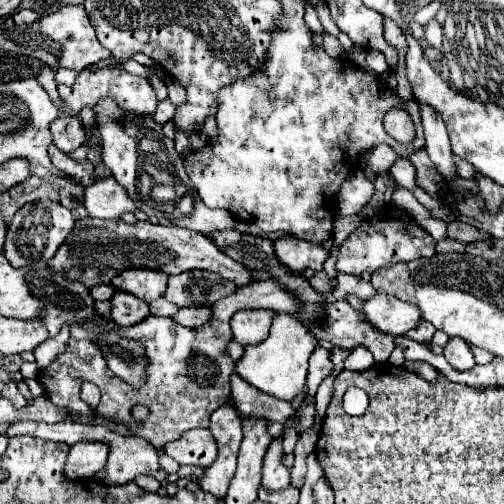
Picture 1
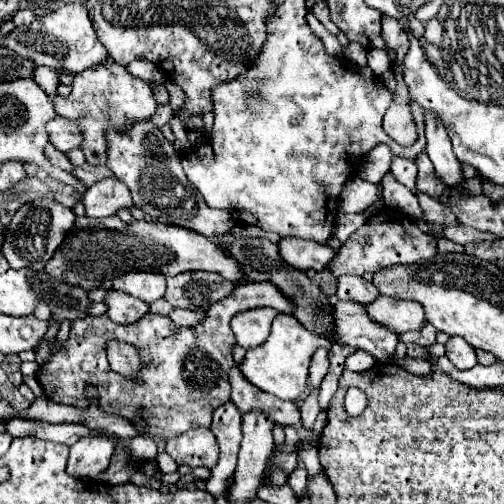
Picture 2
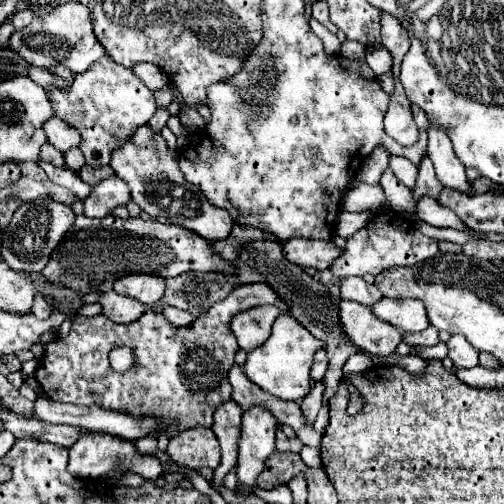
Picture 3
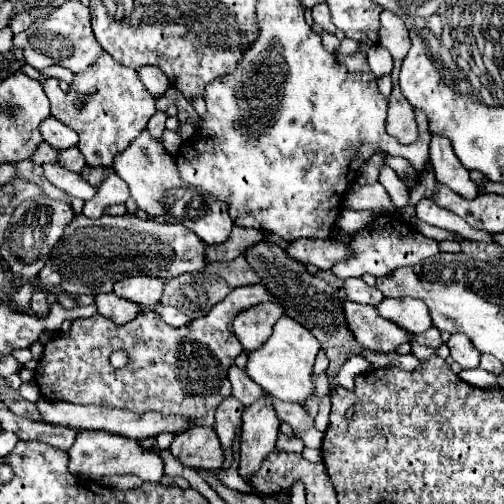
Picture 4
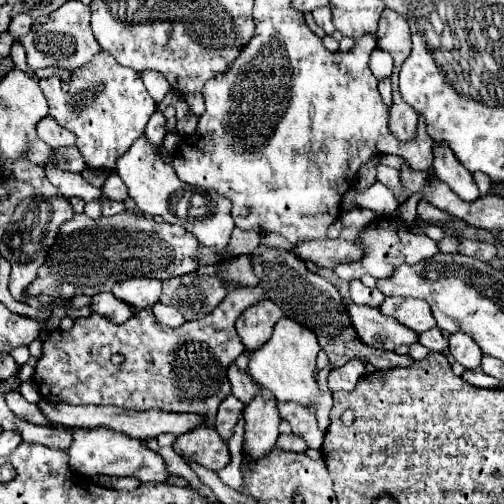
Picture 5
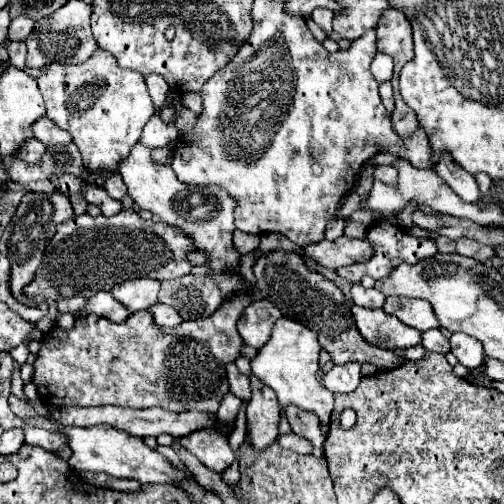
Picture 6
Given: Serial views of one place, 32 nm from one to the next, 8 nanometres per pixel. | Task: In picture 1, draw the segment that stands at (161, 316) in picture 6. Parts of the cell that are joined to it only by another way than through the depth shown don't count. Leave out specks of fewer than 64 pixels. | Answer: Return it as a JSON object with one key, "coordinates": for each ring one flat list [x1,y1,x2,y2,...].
{"coordinates":[[180,308,172,318,186,328,198,328,210,320,210,308]]}

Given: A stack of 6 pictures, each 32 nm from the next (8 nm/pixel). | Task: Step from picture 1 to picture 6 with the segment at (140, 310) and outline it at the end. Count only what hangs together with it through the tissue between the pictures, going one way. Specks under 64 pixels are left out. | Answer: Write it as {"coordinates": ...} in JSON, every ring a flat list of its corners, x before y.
{"coordinates":[[98,292,96,296,88,298,84,308,80,310,80,316,90,316,90,314,96,314,96,316,104,316,112,322,122,322,130,312,112,298,112,294,108,292]]}

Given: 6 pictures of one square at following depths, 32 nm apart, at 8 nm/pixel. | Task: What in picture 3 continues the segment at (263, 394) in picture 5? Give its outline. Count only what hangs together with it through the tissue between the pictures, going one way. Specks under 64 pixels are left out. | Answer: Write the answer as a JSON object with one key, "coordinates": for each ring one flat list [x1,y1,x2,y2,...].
{"coordinates":[[252,406,242,414,242,436,236,466,240,480,240,488,236,490,238,494,250,496,256,488,256,478,264,468,264,460,274,452,276,428,278,420,262,406]]}

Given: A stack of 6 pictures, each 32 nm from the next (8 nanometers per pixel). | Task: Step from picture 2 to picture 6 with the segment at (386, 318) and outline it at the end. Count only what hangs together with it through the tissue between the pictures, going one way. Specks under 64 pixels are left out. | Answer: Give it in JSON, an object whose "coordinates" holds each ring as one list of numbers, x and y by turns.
{"coordinates":[[388,296,384,304,384,312,396,316,400,322,418,328,420,332,426,332,430,328,438,328,436,314,432,312,432,306,424,300,414,298,402,298,402,296]]}

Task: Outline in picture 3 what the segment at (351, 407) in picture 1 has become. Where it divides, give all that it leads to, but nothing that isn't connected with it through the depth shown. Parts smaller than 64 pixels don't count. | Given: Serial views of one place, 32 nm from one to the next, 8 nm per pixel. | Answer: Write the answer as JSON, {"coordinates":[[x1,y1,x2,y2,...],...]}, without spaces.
{"coordinates":[[348,389,350,392,350,401,348,404,347,412,350,416,354,416,362,410,364,404,364,399,361,395,356,391,356,389]]}

